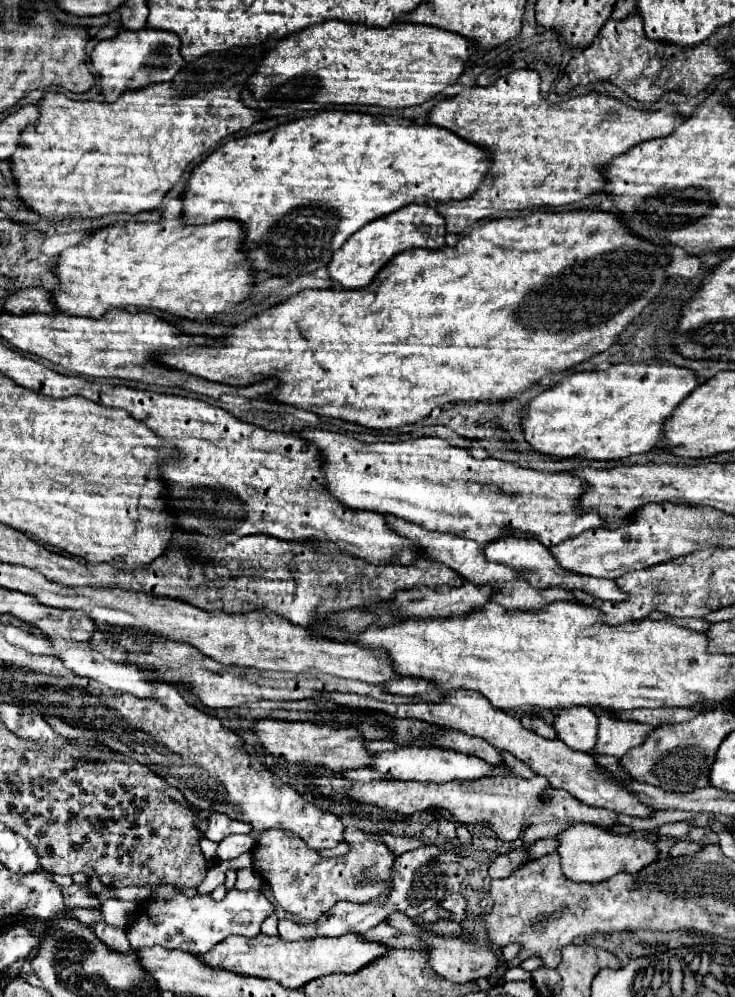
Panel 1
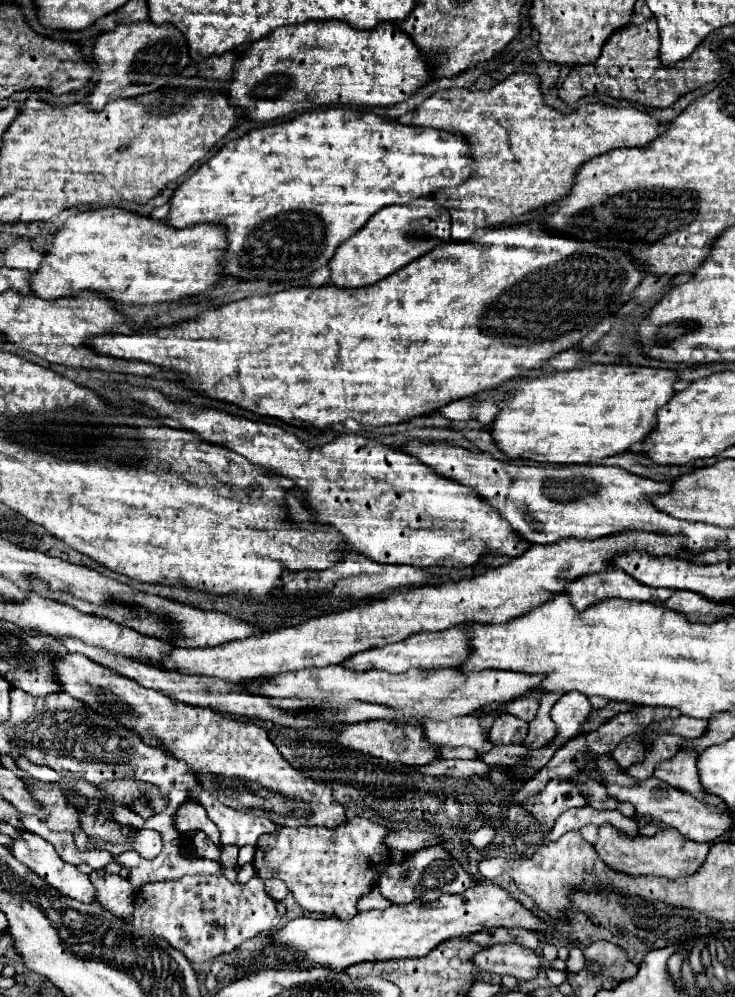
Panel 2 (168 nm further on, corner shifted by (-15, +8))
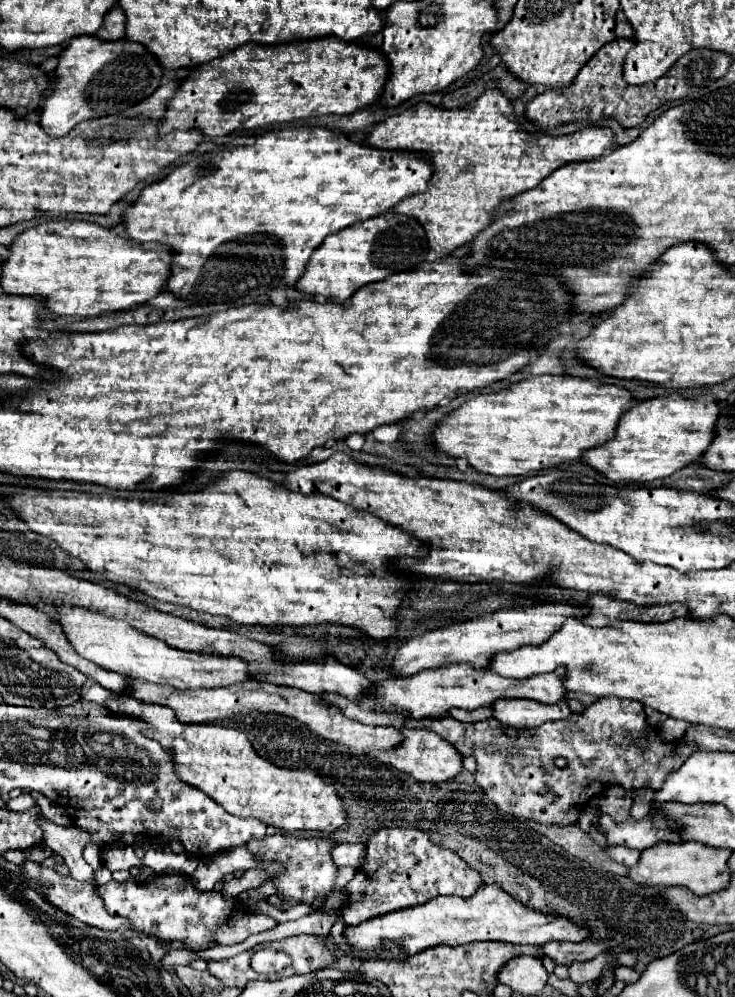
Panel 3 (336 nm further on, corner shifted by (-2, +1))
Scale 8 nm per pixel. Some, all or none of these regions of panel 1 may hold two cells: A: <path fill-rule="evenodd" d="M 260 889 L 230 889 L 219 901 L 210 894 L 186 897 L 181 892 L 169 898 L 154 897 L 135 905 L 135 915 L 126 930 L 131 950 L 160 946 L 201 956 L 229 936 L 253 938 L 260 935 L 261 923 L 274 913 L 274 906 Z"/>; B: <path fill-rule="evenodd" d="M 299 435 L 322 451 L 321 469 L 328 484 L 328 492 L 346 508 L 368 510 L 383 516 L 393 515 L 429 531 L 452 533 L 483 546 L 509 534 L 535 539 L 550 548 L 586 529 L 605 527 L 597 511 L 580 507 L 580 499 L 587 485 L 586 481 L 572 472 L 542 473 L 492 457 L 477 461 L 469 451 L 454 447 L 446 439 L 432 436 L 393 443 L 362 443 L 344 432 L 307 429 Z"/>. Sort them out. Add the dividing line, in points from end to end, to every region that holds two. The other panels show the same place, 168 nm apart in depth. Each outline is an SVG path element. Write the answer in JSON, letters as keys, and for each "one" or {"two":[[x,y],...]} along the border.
{"A":"one","B":"one"}

